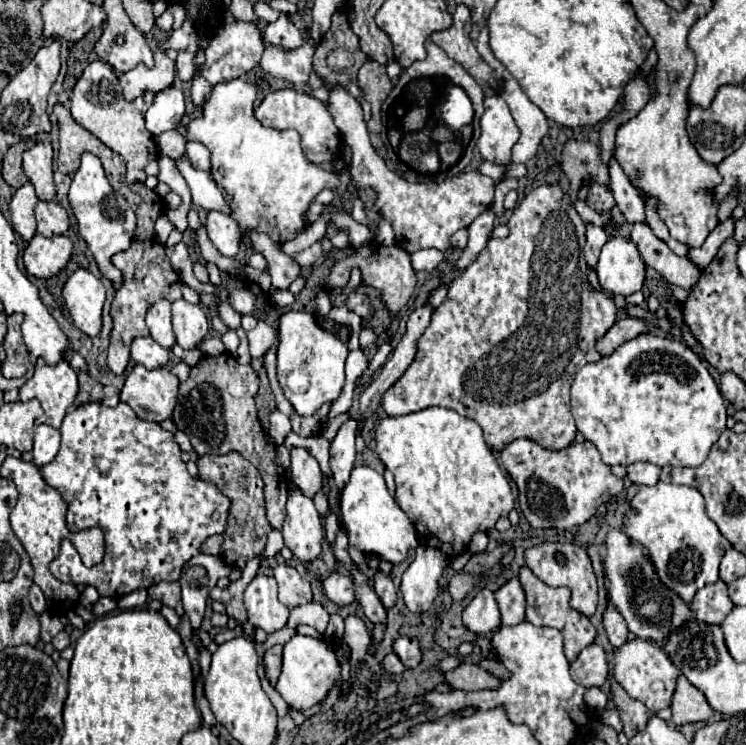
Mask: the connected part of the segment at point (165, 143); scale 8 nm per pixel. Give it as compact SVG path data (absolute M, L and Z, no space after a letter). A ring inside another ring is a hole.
M166 131L162 135L156 137L156 145L160 149L162 155L168 155L168 157L180 157L184 155L184 147L186 147L186 139L178 133L178 131Z

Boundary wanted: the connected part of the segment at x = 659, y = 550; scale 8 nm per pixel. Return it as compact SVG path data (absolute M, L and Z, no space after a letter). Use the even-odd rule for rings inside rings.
M664 481L652 487L638 487L638 493L630 501L630 511L624 515L624 531L630 539L648 549L662 583L676 591L686 603L692 601L700 587L718 581L718 565L730 547L720 535L718 525L706 515L704 497L694 487Z

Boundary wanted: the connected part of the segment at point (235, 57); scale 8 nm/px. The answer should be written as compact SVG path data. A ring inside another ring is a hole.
M236 21L232 25L224 25L224 33L214 37L210 47L206 49L206 63L202 67L202 75L212 85L238 79L240 75L252 71L260 63L264 49L266 49L266 45L262 41L260 29L256 25L246 23L246 21Z

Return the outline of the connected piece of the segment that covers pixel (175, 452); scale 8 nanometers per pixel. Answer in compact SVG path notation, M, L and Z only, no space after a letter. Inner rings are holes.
M90 401L74 407L66 413L60 433L60 451L52 463L40 469L42 477L66 501L68 529L78 533L100 527L106 541L106 555L102 563L84 567L76 547L64 539L60 555L50 563L52 575L62 583L92 585L100 597L120 599L140 587L148 589L160 581L178 579L182 567L200 553L200 545L208 537L224 533L230 509L228 497L224 497L214 485L192 477L186 469L186 463L182 461L182 451L174 441L174 433L162 429L158 423L140 421L130 405L118 403L116 407L106 407L102 403Z

